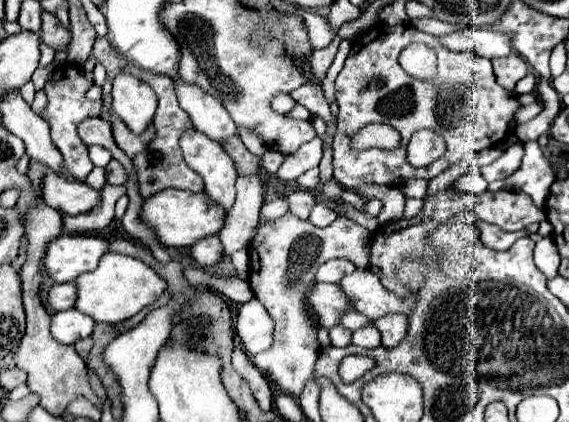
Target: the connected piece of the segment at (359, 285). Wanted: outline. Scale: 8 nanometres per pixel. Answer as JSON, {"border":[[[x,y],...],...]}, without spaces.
{"border":[[[355,270],[347,274],[341,282],[343,292],[355,304],[355,310],[369,316],[371,320],[383,318],[387,314],[403,314],[411,316],[415,300],[413,298],[399,298],[393,292],[385,290],[379,276],[371,270]]]}

